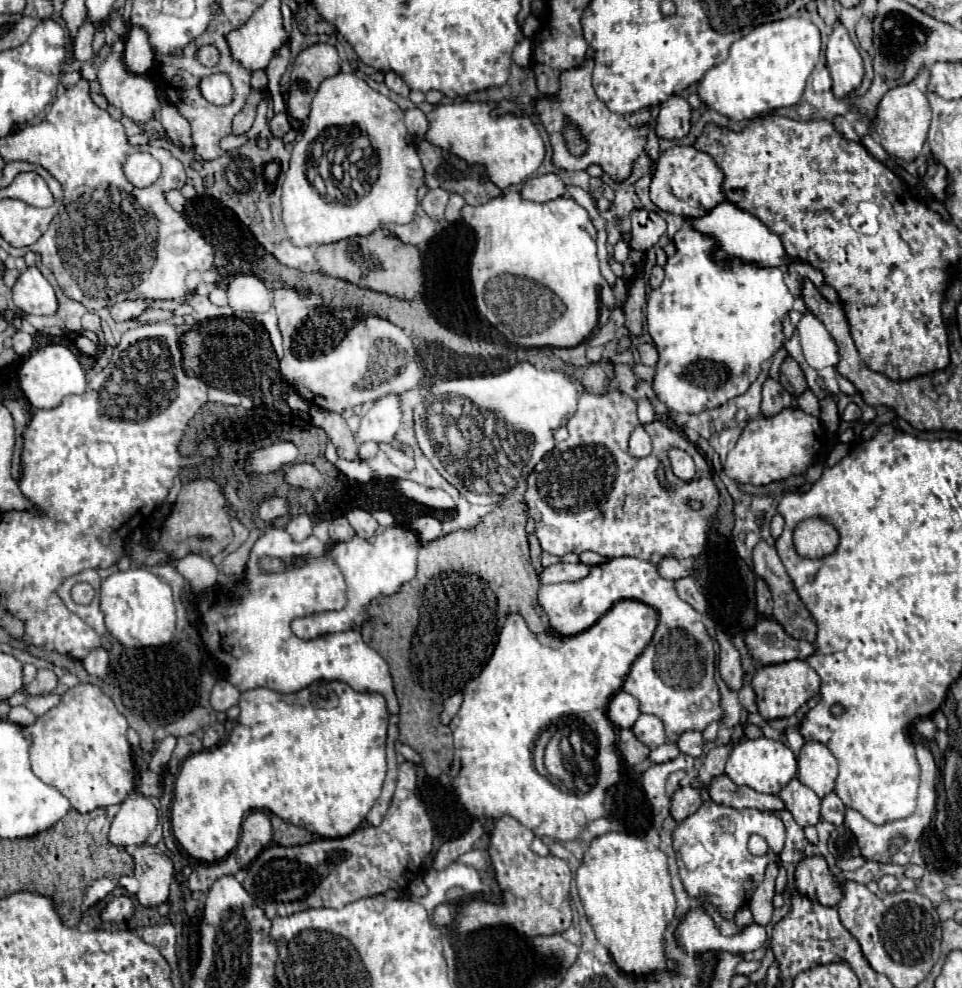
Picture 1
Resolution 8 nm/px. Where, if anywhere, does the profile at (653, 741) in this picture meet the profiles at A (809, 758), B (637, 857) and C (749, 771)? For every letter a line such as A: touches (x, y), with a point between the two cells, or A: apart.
A: apart
B: apart
C: apart

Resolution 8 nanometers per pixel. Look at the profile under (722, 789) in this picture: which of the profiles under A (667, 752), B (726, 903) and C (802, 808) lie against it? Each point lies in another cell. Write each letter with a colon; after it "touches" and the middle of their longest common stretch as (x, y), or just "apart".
A: apart
B: touches (739, 808)
C: touches (782, 801)

